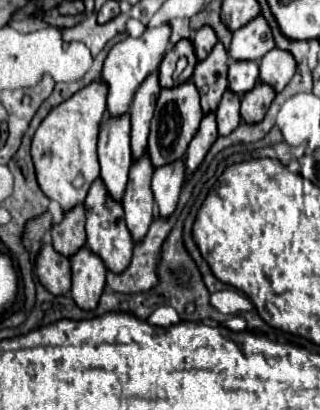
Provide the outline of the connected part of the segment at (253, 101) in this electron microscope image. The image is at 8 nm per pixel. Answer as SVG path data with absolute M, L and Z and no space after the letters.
M258 82L250 92L246 92L242 96L242 120L248 122L248 124L254 124L254 122L260 122L270 106L270 102L274 100L276 92L272 86L266 86L264 82Z

